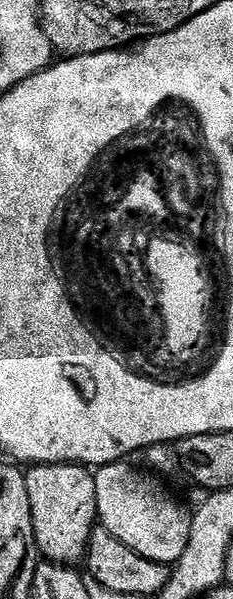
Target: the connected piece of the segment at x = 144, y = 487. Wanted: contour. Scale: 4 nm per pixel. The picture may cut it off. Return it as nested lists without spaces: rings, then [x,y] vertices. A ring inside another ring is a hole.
[[[128,462],[109,463],[95,471],[95,497],[100,526],[106,527],[127,549],[156,563],[175,565],[187,549],[191,515],[184,511],[144,470],[128,467]],[[149,474],[149,475],[144,475]]]

